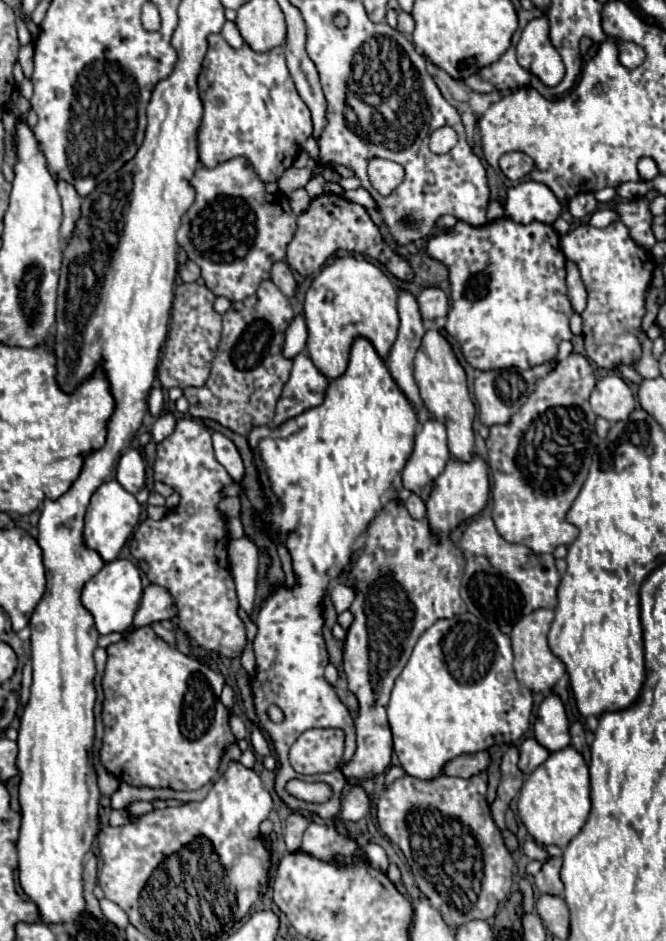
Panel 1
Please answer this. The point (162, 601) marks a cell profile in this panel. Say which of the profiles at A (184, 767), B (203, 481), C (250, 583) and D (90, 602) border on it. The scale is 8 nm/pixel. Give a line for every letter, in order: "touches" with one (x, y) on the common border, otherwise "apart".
A: touches (143, 627)
B: touches (168, 593)
C: apart
D: touches (137, 607)

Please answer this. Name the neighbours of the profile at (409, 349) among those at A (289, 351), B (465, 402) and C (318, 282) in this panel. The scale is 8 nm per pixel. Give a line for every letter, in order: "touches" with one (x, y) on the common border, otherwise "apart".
A: apart
B: touches (413, 369)
C: touches (399, 322)

